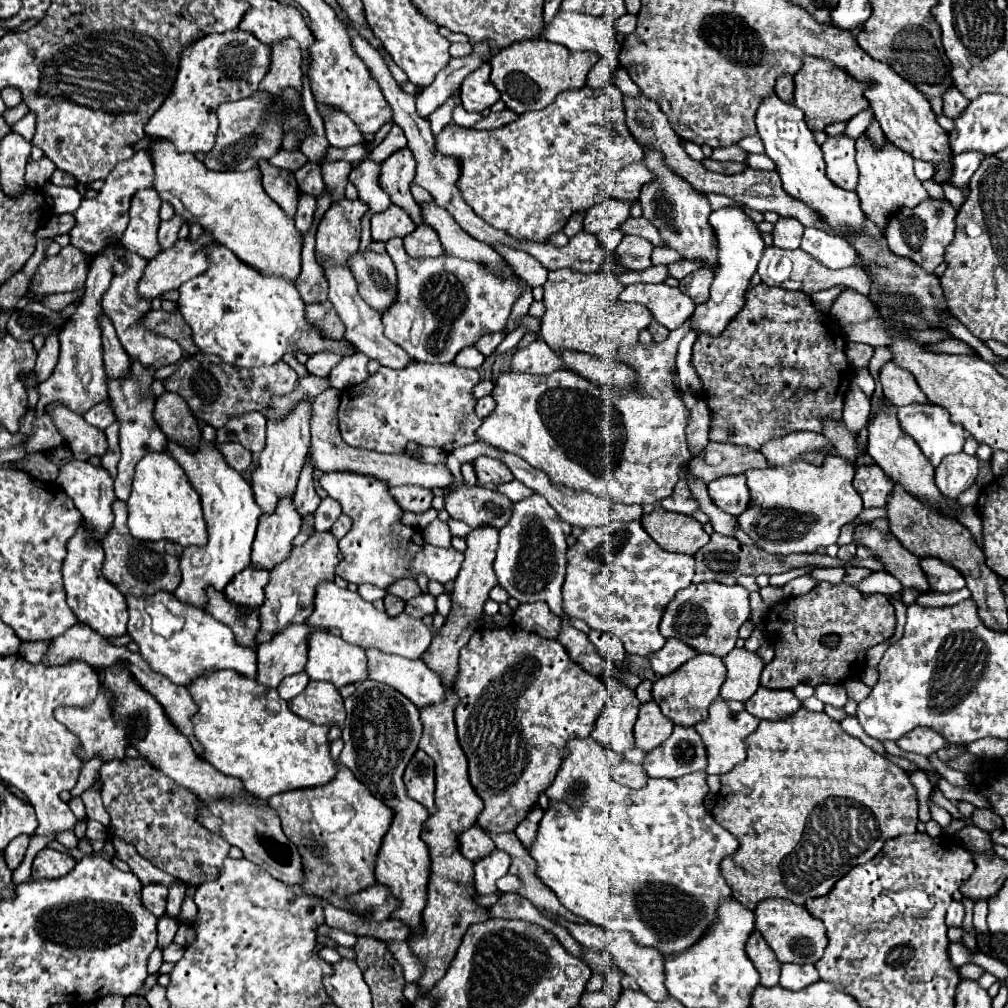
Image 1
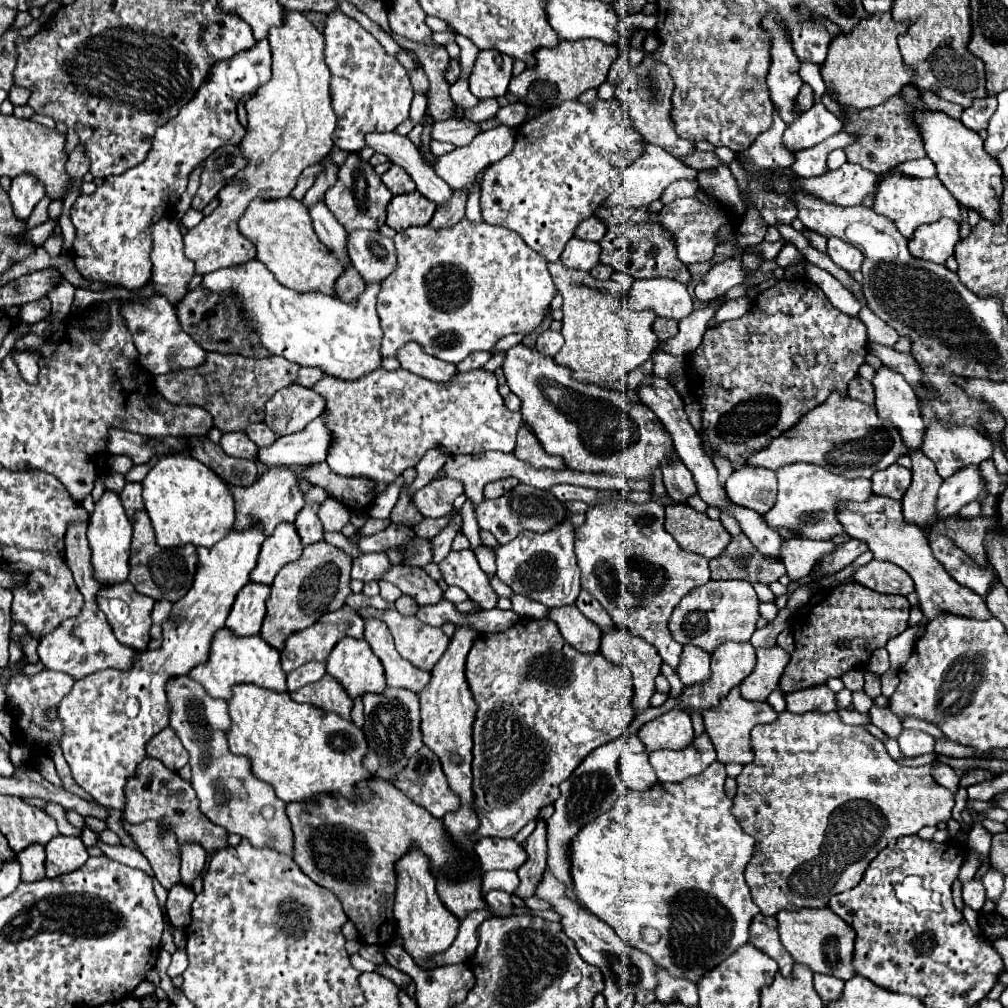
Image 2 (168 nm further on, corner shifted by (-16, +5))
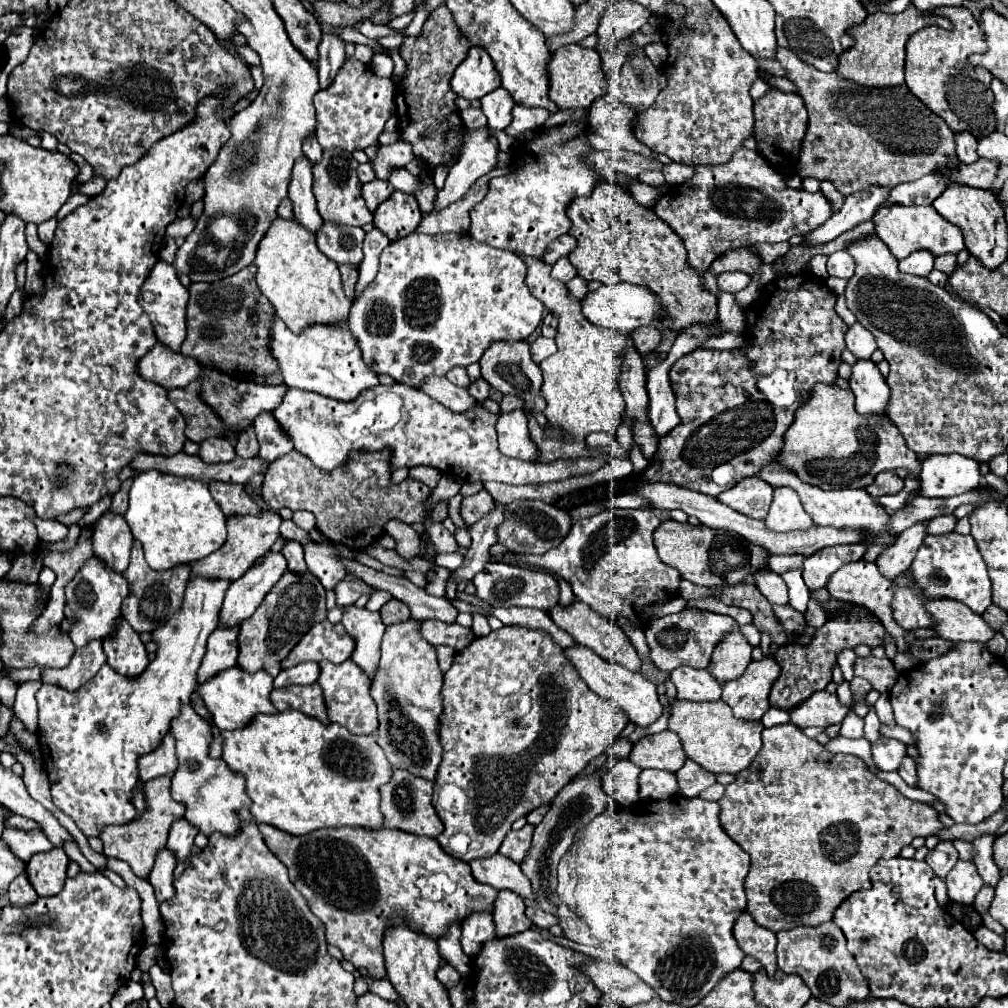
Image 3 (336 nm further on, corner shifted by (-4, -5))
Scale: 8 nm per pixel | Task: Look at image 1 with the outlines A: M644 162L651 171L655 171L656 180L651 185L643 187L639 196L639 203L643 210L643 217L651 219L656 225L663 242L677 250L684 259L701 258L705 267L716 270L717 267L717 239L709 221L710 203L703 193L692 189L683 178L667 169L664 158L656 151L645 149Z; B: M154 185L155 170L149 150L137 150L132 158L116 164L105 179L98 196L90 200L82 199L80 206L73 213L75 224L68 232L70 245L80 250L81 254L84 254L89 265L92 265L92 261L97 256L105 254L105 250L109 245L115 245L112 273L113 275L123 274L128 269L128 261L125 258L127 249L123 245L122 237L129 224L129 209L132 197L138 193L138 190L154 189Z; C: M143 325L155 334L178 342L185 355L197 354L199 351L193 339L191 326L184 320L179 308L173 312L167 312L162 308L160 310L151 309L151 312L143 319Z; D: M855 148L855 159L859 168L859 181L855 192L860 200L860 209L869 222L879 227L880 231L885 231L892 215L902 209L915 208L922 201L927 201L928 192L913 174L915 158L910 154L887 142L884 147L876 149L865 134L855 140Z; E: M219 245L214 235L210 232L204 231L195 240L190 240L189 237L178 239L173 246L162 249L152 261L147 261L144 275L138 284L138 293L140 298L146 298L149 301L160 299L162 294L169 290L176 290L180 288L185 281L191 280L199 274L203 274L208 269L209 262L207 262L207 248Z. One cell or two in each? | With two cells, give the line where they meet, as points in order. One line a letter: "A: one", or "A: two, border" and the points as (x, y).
A: one
B: one
C: one
D: one
E: one

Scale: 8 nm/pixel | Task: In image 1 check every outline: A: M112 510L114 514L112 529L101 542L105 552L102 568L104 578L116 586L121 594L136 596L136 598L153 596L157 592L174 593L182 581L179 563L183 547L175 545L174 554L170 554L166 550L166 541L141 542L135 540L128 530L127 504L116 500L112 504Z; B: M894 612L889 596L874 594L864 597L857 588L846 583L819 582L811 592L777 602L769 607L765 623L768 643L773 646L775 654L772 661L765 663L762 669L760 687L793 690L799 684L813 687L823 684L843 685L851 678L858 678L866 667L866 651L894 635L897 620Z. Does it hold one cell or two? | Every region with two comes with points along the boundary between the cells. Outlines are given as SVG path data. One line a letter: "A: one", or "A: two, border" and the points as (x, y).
A: one
B: one

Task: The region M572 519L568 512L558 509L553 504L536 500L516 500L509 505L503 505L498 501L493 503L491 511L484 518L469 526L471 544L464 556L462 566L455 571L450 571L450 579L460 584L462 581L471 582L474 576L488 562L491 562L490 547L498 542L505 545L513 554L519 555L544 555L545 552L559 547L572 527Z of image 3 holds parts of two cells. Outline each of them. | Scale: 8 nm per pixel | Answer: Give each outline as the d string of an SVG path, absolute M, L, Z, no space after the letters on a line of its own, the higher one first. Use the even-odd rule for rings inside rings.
M516 500L505 508L505 520L497 527L497 542L505 545L513 554L544 555L545 552L560 546L572 525L568 512L553 504L540 500Z
M495 501L493 508L484 515L484 518L469 526L471 544L464 556L462 566L455 571L450 571L450 579L454 579L458 584L462 581L471 582L474 576L491 562L490 547L497 542L497 527L505 520L505 508L507 505Z

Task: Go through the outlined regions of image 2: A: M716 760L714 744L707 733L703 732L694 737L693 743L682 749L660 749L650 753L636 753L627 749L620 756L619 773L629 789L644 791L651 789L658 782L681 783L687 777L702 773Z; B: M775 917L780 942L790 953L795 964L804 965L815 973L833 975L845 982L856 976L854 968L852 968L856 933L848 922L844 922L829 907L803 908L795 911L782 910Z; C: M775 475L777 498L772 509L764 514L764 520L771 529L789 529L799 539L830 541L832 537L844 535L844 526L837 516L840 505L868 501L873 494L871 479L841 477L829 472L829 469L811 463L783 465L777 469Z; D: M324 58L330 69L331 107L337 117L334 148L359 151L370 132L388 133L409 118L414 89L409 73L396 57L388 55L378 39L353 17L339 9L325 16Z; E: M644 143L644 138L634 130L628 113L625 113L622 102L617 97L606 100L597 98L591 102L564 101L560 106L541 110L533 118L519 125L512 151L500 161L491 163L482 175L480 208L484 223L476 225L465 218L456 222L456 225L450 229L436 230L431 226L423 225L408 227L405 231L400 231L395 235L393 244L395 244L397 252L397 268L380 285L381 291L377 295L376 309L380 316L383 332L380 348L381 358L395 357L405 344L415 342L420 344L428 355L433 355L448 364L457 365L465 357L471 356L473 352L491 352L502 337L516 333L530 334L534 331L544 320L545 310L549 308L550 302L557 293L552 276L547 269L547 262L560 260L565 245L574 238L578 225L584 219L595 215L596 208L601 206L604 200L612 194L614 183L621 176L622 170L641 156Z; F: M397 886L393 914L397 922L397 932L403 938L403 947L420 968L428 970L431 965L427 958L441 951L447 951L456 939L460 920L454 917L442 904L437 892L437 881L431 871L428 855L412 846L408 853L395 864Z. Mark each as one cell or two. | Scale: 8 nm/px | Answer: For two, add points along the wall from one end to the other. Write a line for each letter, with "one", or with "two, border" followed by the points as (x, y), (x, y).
A: two, border (648, 753), (648, 762), (659, 781)
B: one
C: one
D: one
E: two, border (484, 222), (504, 226), (514, 231), (529, 247), (533, 248), (547, 261)
F: one

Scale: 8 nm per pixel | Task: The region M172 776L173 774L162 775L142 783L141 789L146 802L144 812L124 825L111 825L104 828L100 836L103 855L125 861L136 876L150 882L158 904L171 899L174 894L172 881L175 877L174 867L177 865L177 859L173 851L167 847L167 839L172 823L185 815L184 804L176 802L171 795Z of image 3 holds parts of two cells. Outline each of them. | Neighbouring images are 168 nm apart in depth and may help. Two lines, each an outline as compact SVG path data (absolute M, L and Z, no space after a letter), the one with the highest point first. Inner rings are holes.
M173 774L162 775L142 783L141 789L146 802L144 812L124 825L111 825L104 828L100 836L105 857L125 861L136 876L145 880L148 879L148 874L155 863L156 854L167 846L170 826L176 819L185 815L184 804L176 802L171 795L172 776Z
M165 846L156 854L155 863L148 874L147 881L154 888L154 895L158 904L171 899L174 894L172 881L174 876L174 867L177 865L177 859L172 850Z

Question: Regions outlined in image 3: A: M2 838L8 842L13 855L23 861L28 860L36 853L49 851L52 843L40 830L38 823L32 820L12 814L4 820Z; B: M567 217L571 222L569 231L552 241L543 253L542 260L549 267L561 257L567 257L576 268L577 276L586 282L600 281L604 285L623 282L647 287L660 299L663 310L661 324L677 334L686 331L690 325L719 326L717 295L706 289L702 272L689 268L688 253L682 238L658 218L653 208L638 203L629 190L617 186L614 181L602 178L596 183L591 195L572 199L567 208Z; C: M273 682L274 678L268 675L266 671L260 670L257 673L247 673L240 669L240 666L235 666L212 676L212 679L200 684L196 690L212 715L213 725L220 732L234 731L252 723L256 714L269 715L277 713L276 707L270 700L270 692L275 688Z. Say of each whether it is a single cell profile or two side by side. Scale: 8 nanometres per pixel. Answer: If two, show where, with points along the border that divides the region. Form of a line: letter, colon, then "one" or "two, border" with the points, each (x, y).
A: two, border (5, 828), (12, 827), (26, 831), (38, 828)
B: two, border (567, 234), (570, 234), (575, 239), (575, 247), (567, 256)
C: one

